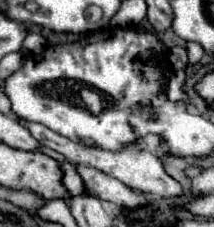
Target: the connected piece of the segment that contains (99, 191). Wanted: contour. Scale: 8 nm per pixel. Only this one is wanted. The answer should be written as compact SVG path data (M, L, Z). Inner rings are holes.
M78 165L78 173L82 175L86 191L90 195L96 195L100 199L112 201L118 207L128 207L128 209L146 203L144 197L140 197L134 191L130 191L124 183L120 183L118 179L114 179L114 177L102 173L98 169L94 169L94 167L82 167L82 165Z

